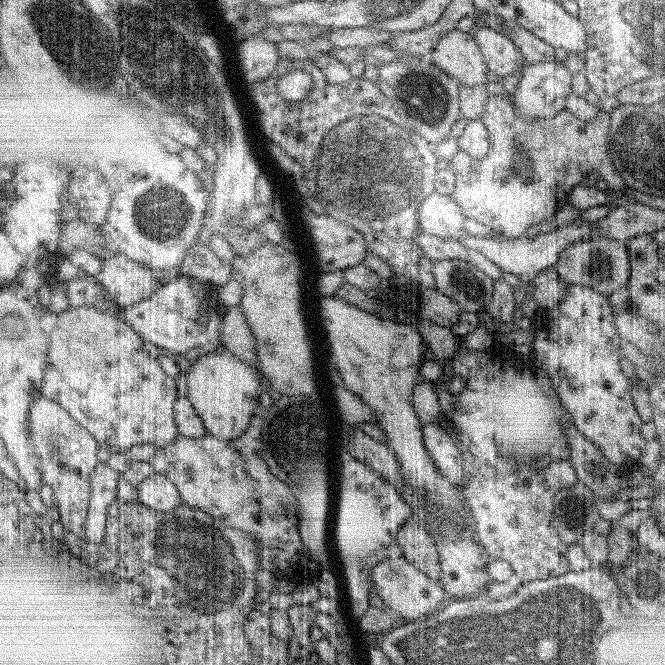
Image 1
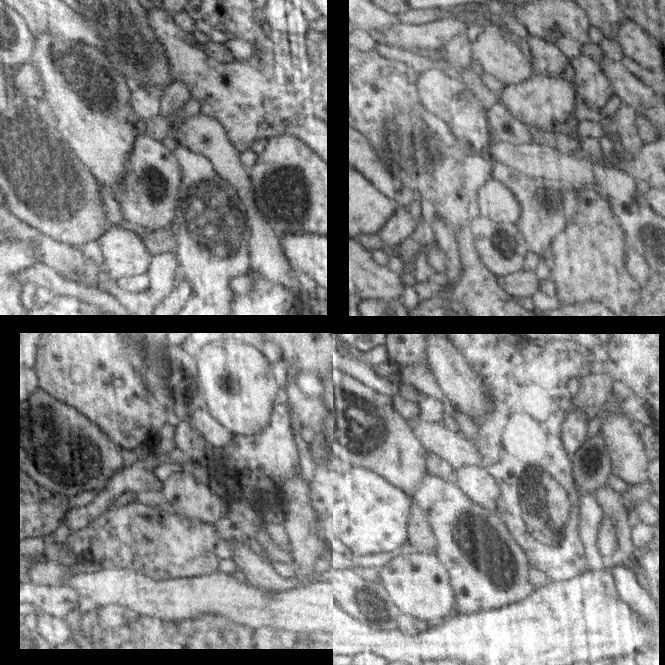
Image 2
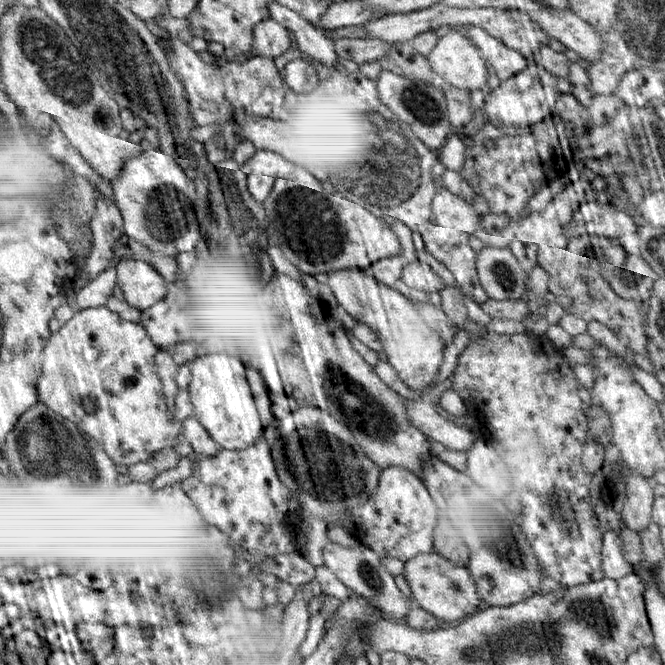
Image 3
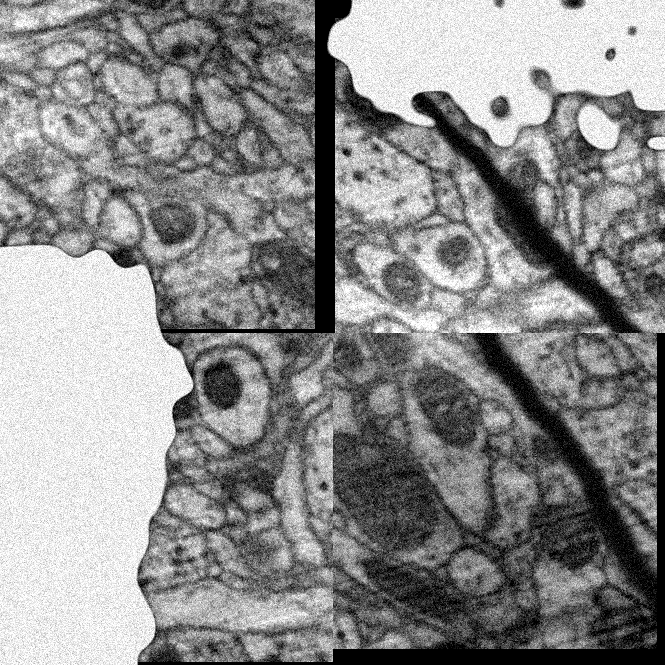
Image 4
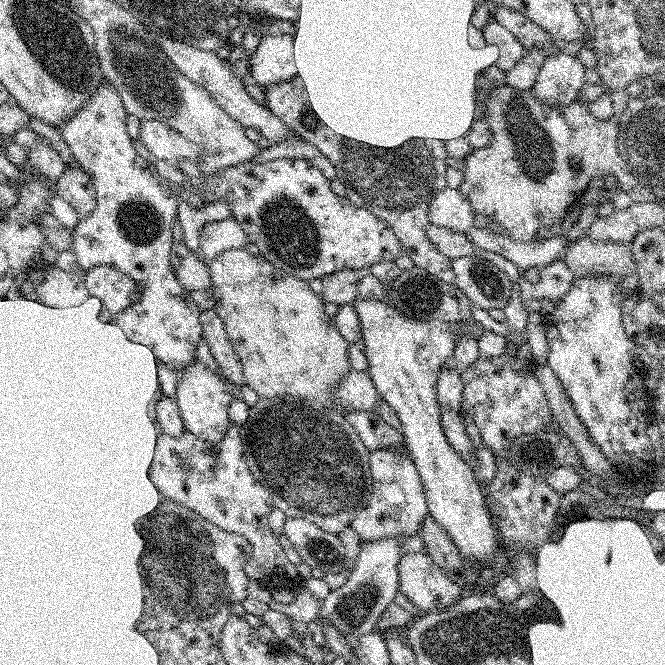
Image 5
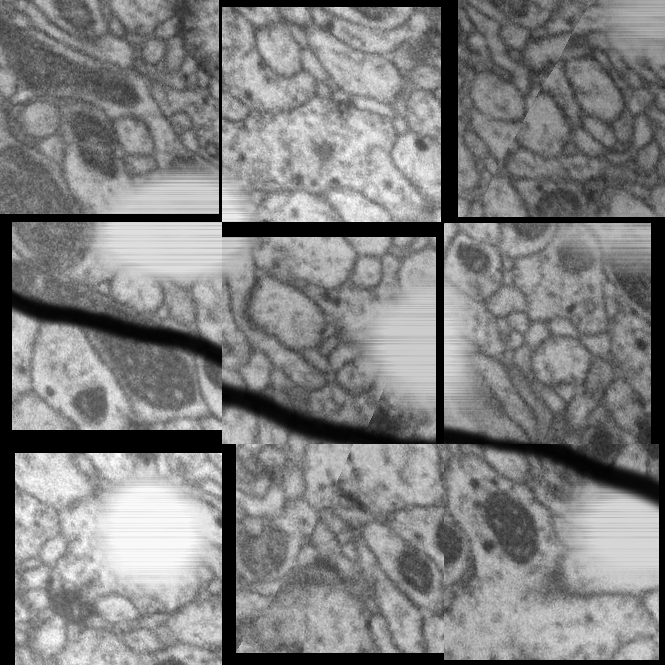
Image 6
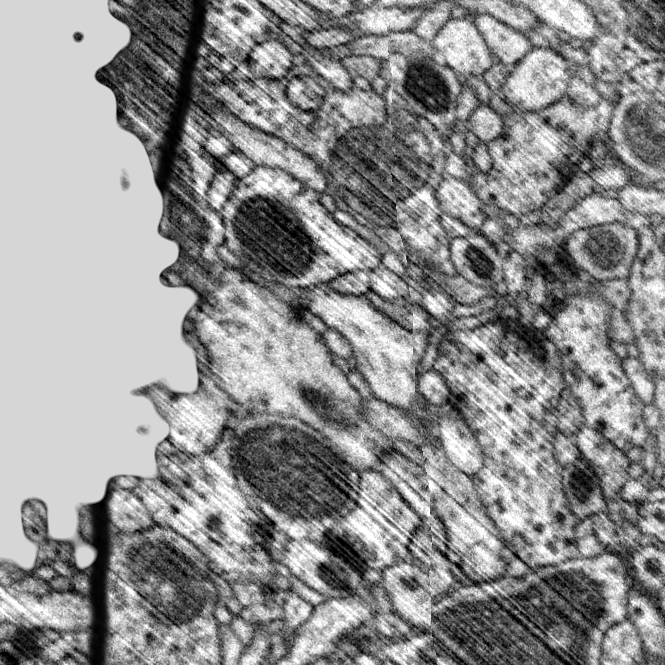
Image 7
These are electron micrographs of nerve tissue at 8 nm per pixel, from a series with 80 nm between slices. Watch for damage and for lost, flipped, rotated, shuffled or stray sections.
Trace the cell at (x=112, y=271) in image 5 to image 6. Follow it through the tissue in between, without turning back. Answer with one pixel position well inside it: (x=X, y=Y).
(x=133, y=285)

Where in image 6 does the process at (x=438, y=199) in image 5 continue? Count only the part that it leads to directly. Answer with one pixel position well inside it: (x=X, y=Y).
(x=502, y=205)

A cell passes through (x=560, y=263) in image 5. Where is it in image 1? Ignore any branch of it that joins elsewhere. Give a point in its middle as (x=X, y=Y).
(x=549, y=289)

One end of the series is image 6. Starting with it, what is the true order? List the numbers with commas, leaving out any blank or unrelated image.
6, 4, 2, 3, 7, 1, 5

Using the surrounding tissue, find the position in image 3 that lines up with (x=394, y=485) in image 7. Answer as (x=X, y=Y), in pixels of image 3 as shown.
(x=418, y=477)

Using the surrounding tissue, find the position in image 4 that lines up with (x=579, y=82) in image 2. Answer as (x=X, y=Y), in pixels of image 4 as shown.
(x=203, y=102)

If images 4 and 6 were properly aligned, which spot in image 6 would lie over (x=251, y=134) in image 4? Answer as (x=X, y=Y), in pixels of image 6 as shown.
(x=629, y=123)

